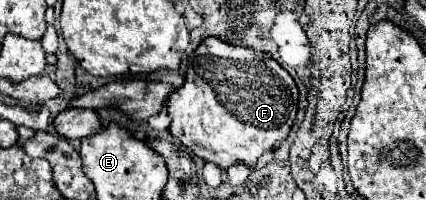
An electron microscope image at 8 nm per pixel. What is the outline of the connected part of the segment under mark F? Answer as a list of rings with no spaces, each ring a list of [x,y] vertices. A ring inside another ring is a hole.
[[[209,36],[197,46],[195,52],[189,54],[185,82],[181,88],[173,90],[167,100],[167,110],[171,116],[169,132],[179,138],[187,148],[191,148],[195,156],[207,162],[215,162],[223,170],[227,170],[235,162],[255,166],[257,158],[265,150],[275,148],[277,140],[287,138],[291,124],[297,116],[297,100],[297,84],[293,82],[291,74],[271,58],[271,54],[225,44],[223,40]]]

